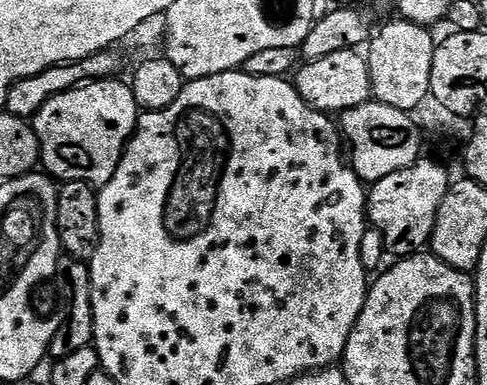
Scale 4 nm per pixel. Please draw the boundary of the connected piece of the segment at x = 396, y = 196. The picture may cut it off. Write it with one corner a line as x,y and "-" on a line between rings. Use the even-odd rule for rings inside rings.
420,160
409,168
401,168
393,172
393,176
385,176
385,180
374,182
367,195
367,216
373,229
381,232
387,245
388,255
396,254
394,257
402,260
420,253
430,243
431,233
437,224
437,212
445,200
452,181
452,175
447,175
447,170
441,163

